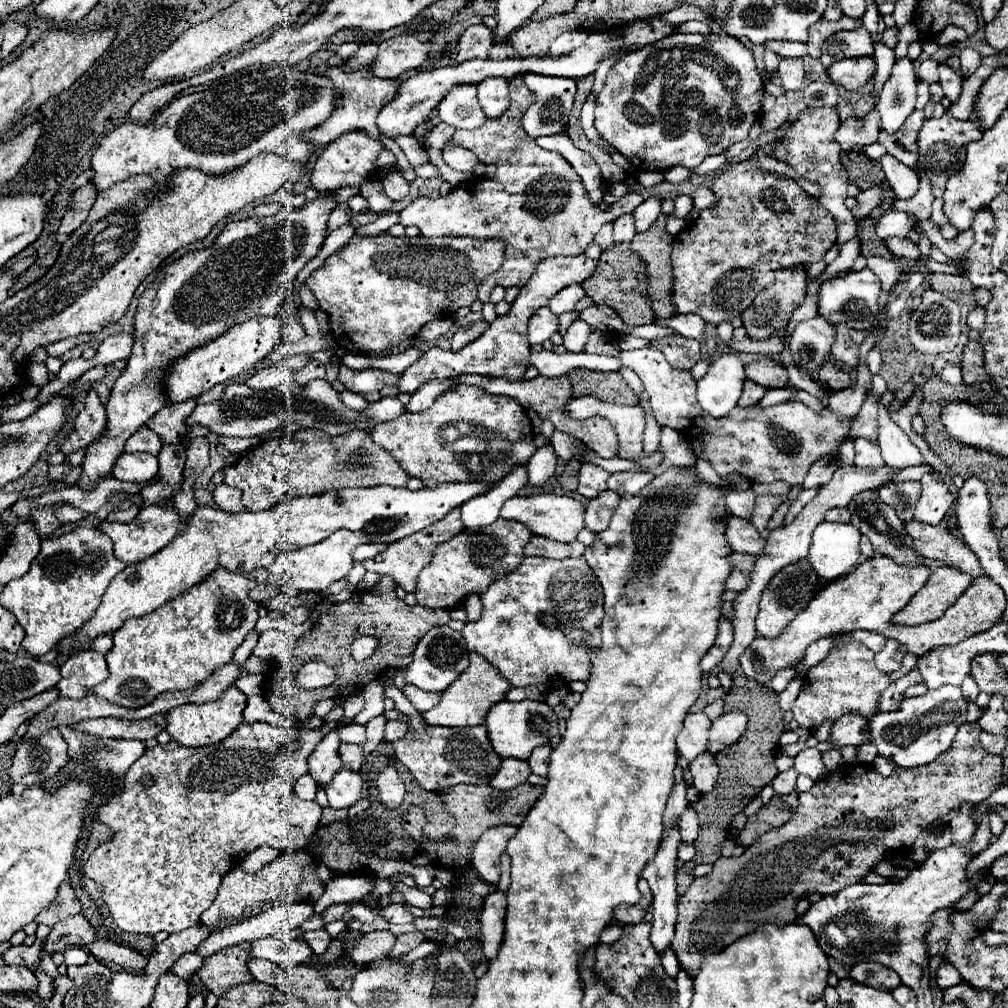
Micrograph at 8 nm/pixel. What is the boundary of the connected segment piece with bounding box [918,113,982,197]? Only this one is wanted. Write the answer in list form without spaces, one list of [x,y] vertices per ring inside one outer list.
[[[944,113],[940,119],[926,119],[920,133],[918,133],[918,147],[920,147],[920,167],[926,169],[930,181],[932,181],[932,193],[936,197],[942,197],[944,185],[960,165],[964,165],[964,147],[982,137],[982,129],[976,121],[960,121],[954,119],[950,113]]]

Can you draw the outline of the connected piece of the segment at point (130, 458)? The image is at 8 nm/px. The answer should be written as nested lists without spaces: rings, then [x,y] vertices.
[[[122,453],[114,463],[112,477],[120,481],[148,481],[158,473],[158,461],[150,453]]]

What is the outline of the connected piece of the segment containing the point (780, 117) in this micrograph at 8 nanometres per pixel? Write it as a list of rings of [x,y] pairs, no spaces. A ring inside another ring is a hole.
[[[784,94],[776,98],[774,107],[768,113],[762,115],[759,124],[762,132],[770,132],[778,129],[788,122],[787,99]]]

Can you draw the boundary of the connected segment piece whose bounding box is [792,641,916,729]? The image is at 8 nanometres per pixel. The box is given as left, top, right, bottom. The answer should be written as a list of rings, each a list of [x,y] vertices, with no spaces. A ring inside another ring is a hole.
[[[844,641],[840,645],[834,645],[834,649],[830,649],[830,653],[824,657],[824,661],[820,661],[818,665],[814,665],[806,679],[804,685],[794,707],[794,719],[798,721],[800,727],[818,727],[822,725],[824,719],[838,719],[844,713],[858,713],[858,715],[872,715],[876,711],[878,699],[882,695],[882,691],[894,683],[898,677],[910,673],[916,667],[916,657],[912,653],[908,653],[902,661],[902,667],[894,673],[882,673],[874,667],[874,653],[864,647],[862,643],[856,641]]]

